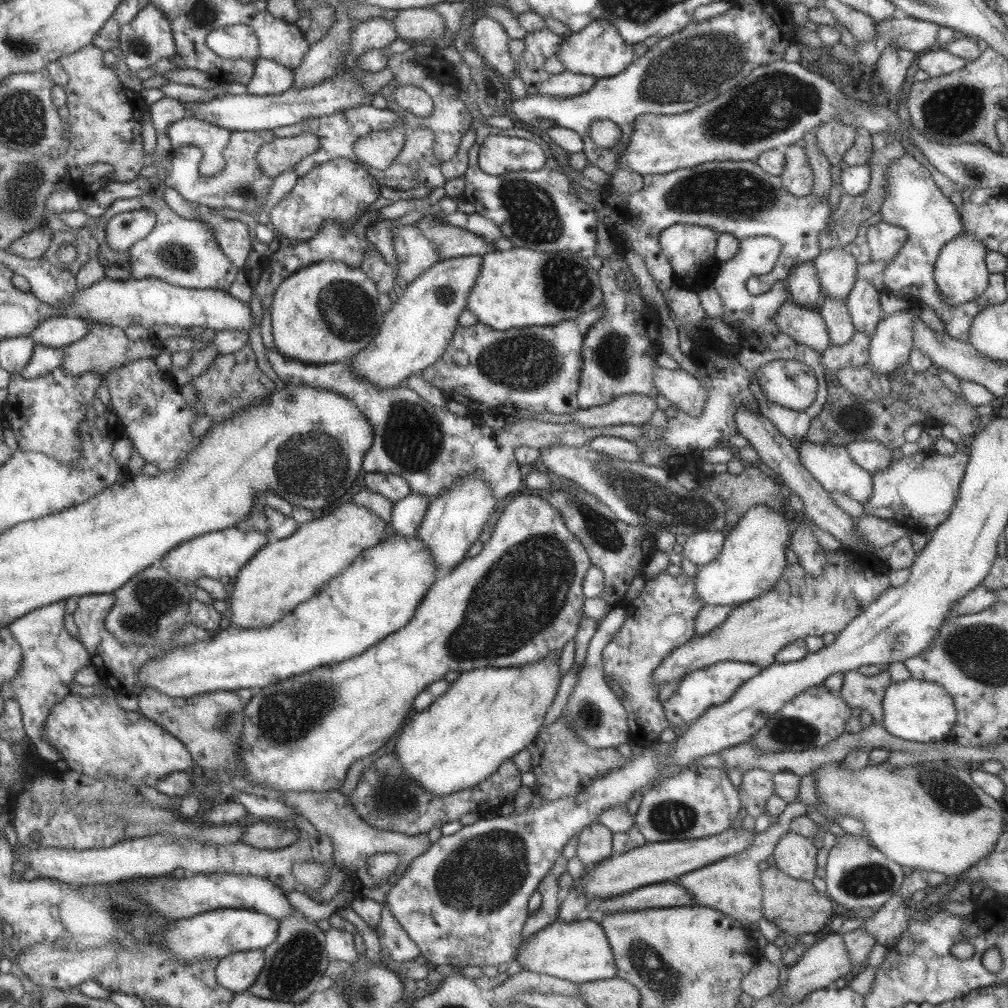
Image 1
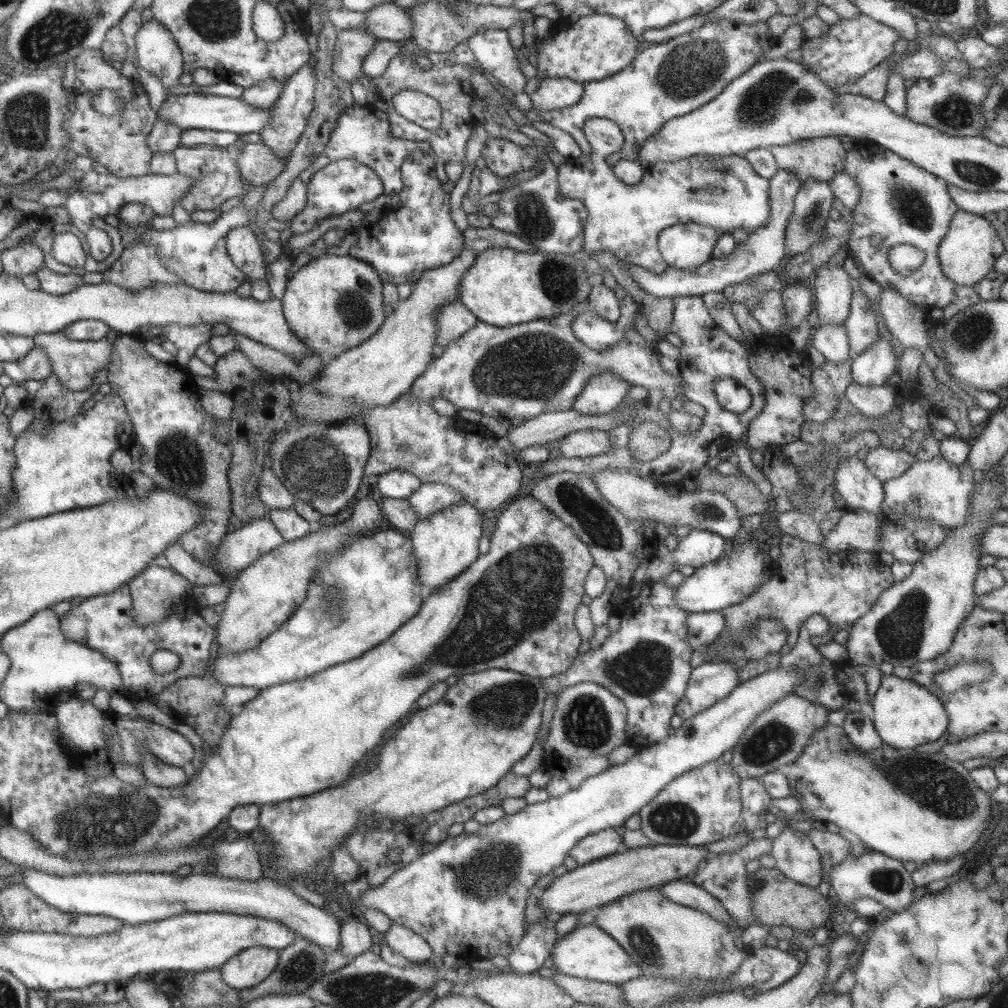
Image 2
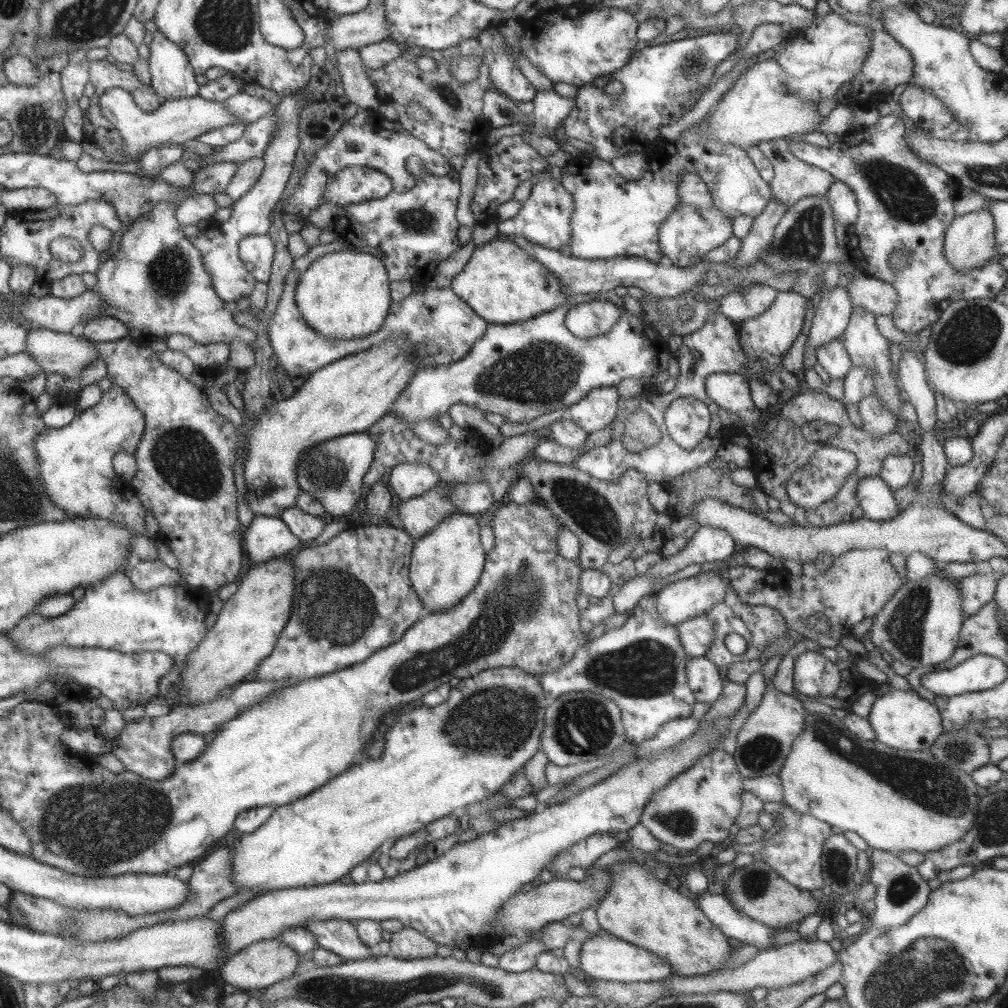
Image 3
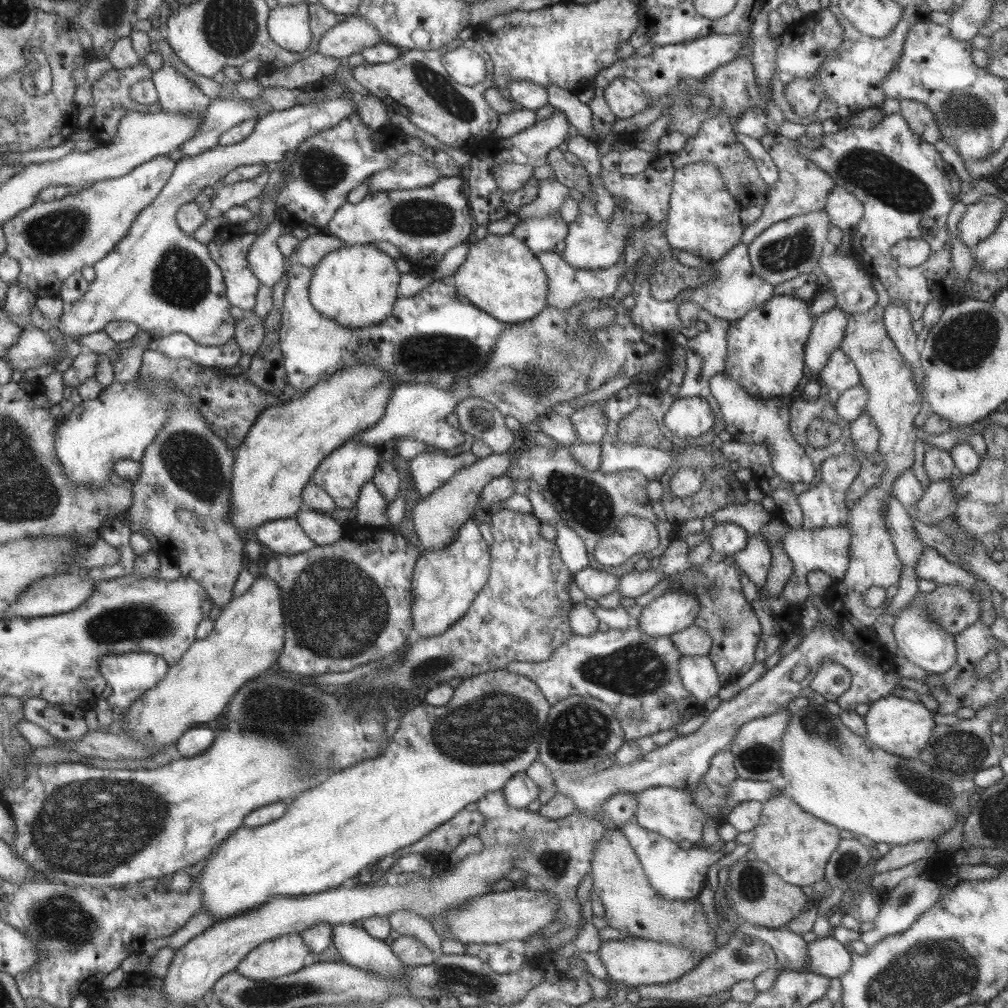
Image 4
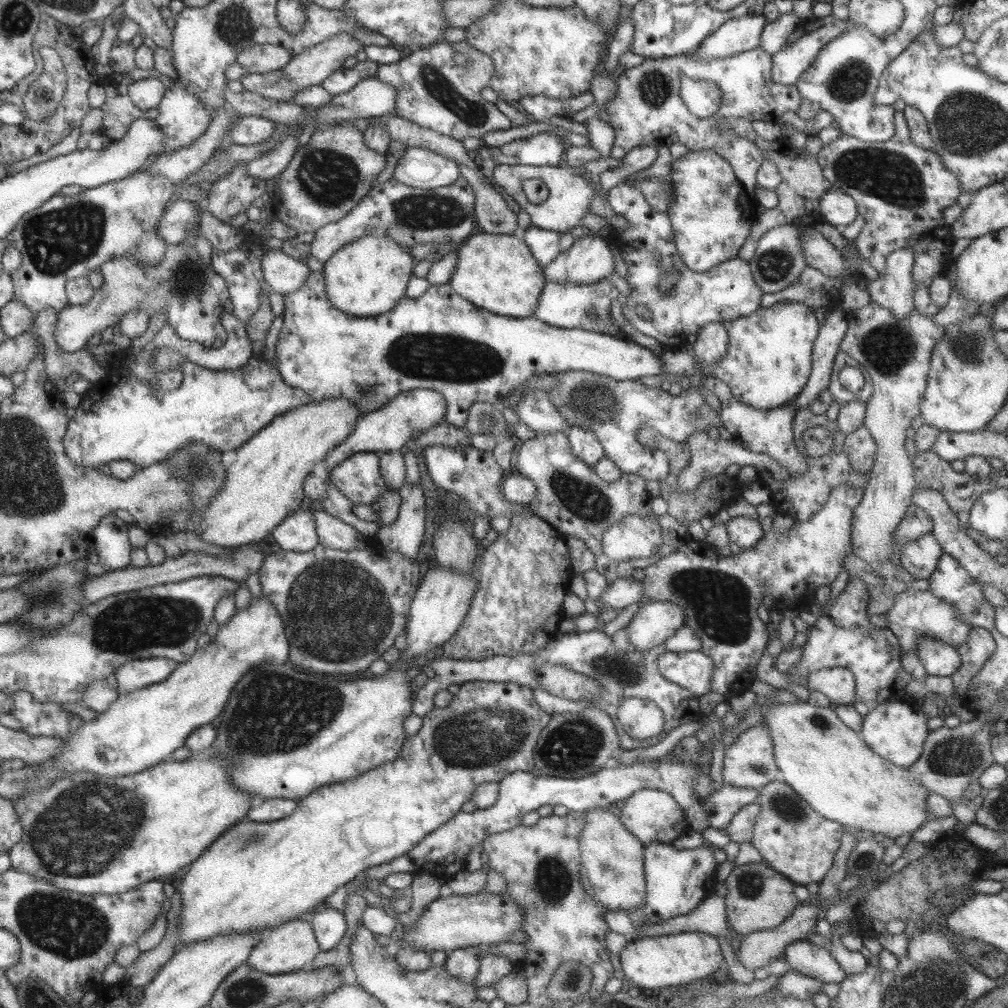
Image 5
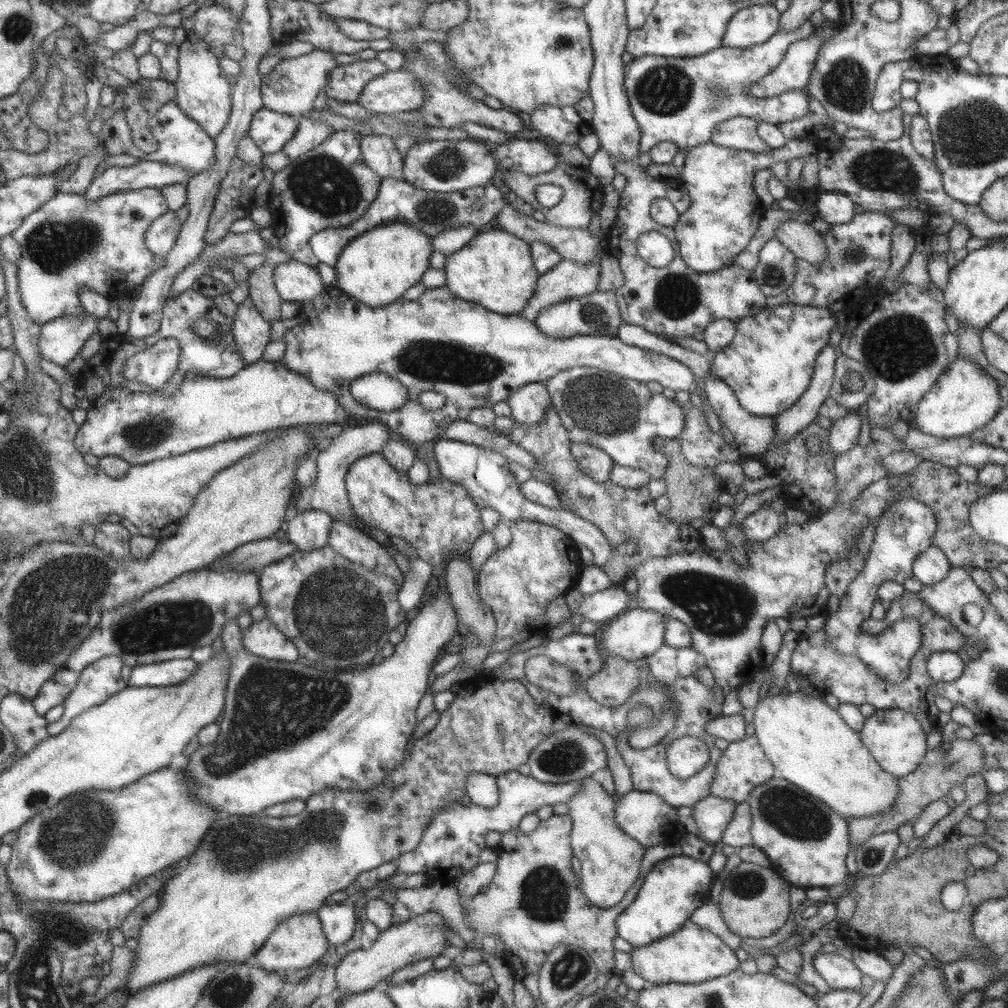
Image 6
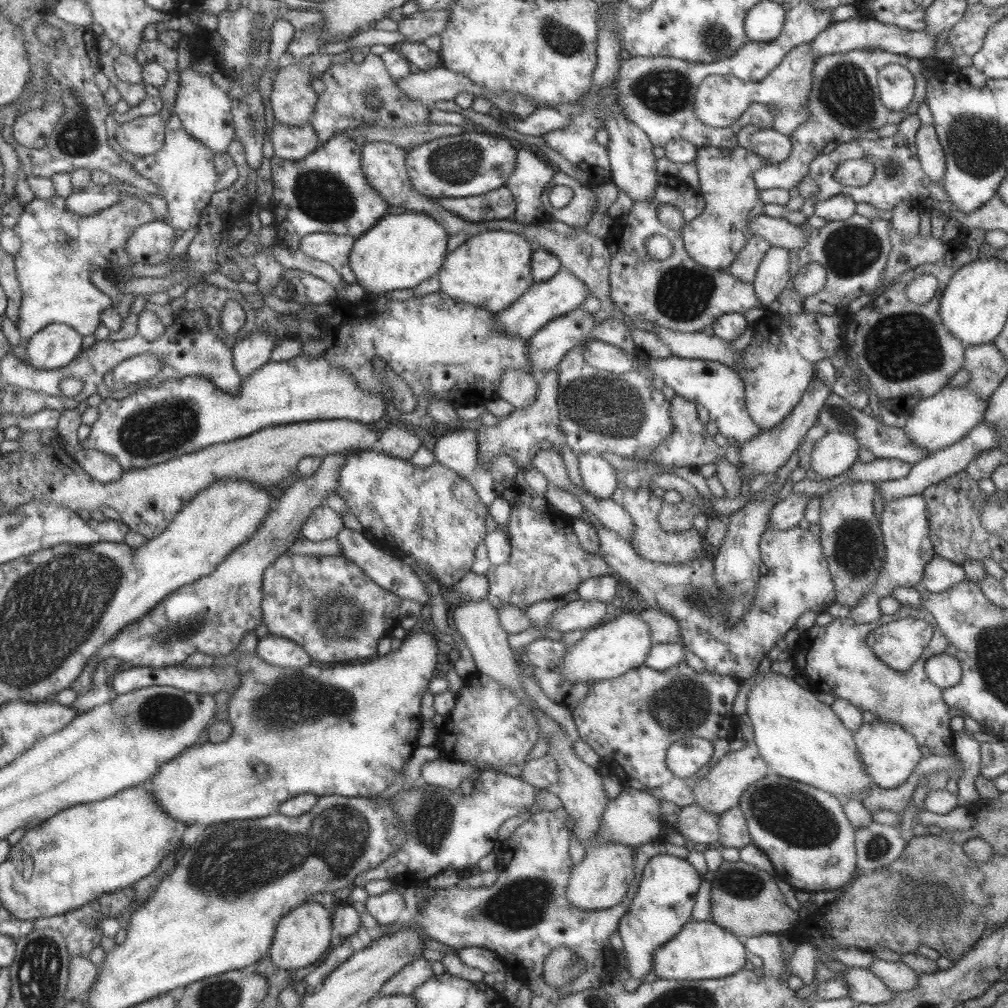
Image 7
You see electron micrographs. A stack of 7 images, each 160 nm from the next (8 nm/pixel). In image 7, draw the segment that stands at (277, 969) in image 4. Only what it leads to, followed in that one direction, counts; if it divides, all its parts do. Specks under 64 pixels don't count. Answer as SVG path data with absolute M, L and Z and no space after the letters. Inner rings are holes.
M305 902L292 908L276 924L274 935L266 956L266 962L271 962L277 968L283 970L299 970L304 972L313 966L313 962L321 958L321 954L327 950L331 940L331 913L329 908L319 903Z

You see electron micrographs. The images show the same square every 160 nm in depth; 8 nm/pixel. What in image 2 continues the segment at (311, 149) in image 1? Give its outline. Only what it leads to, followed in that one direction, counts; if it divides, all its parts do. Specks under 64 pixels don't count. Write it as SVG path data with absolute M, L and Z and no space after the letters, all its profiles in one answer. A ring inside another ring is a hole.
M259 140L257 144L245 144L237 157L237 169L249 186L263 187L283 170L285 162L269 152L269 148Z

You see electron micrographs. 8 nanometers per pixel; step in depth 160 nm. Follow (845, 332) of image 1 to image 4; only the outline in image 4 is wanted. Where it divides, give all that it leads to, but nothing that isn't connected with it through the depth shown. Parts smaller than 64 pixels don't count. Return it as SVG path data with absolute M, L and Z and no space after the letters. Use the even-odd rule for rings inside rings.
M839 348L829 354L819 377L823 387L834 388L839 393L846 388L861 383L859 373L857 373L850 358Z

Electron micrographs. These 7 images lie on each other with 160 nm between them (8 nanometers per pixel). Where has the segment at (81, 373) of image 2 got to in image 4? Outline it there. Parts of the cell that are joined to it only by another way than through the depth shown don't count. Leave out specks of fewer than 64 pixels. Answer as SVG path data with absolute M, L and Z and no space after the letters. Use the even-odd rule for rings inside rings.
M29 326L23 329L17 342L4 354L3 359L7 359L13 370L29 374L31 370L56 358L56 354L58 350L55 349L47 333L37 327Z

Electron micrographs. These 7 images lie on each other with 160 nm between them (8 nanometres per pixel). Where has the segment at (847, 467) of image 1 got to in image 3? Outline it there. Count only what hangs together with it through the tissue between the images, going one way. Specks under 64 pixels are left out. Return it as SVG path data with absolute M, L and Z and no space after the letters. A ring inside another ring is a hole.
M877 475L860 478L854 491L862 516L869 520L889 520L899 512L892 490Z

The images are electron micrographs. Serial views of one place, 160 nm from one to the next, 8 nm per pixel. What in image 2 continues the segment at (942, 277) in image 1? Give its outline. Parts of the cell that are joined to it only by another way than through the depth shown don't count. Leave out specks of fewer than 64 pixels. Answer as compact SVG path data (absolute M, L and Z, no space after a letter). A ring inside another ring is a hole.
M957 209L947 228L945 237L938 246L939 266L942 273L957 286L973 286L979 282L991 269L995 259L1005 252L1003 243L999 241L995 229L987 220L978 214Z

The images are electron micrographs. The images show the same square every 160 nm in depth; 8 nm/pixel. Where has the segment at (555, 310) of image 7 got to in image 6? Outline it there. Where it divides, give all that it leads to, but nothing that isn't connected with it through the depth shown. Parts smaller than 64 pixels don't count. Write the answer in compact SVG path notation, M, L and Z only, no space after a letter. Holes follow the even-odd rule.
M561 259L550 271L538 275L533 296L519 316L533 321L541 308L594 291L600 277L599 261L581 264Z

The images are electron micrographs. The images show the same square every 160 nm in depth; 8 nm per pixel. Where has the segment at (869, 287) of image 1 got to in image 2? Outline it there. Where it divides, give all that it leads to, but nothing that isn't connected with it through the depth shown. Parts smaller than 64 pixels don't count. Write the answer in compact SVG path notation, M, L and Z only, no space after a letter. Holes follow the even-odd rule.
M858 287L852 291L849 312L842 322L849 339L849 354L855 356L878 338L874 314L868 305L865 293Z

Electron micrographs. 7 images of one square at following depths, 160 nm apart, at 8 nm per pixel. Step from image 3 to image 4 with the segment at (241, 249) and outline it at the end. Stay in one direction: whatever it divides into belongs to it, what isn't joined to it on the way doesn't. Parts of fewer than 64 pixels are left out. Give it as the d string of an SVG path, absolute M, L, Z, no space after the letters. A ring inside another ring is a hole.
M276 218L267 226L267 230L254 240L249 247L246 259L253 276L260 284L272 287L287 270L284 270L288 262L275 245L275 240L283 234L290 233L284 219Z

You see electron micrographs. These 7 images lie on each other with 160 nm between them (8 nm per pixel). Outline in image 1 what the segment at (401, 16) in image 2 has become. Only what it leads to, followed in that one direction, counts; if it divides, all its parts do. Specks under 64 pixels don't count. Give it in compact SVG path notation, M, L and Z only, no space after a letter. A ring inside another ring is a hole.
M431 7L398 10L391 20L396 35L404 41L429 43L438 38L444 42L450 40L443 18Z

